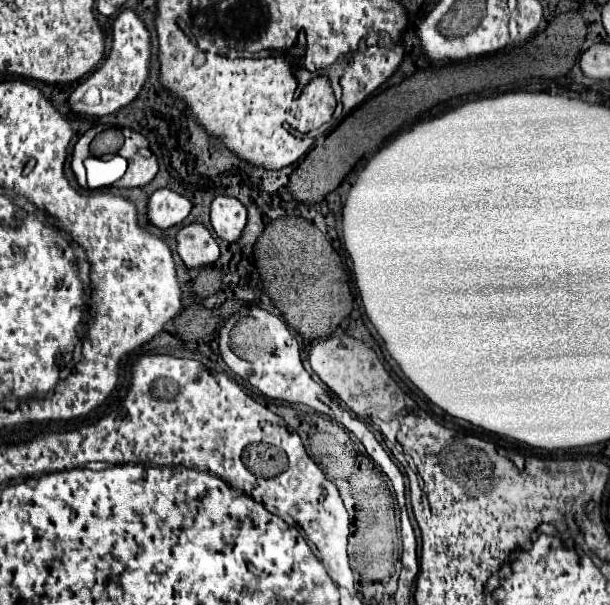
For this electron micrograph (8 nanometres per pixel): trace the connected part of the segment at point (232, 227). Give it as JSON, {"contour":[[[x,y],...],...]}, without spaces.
{"contour":[[[222,195],[212,201],[210,219],[212,219],[212,227],[220,239],[224,239],[228,243],[236,243],[242,237],[242,231],[246,225],[246,209],[234,197]]]}

